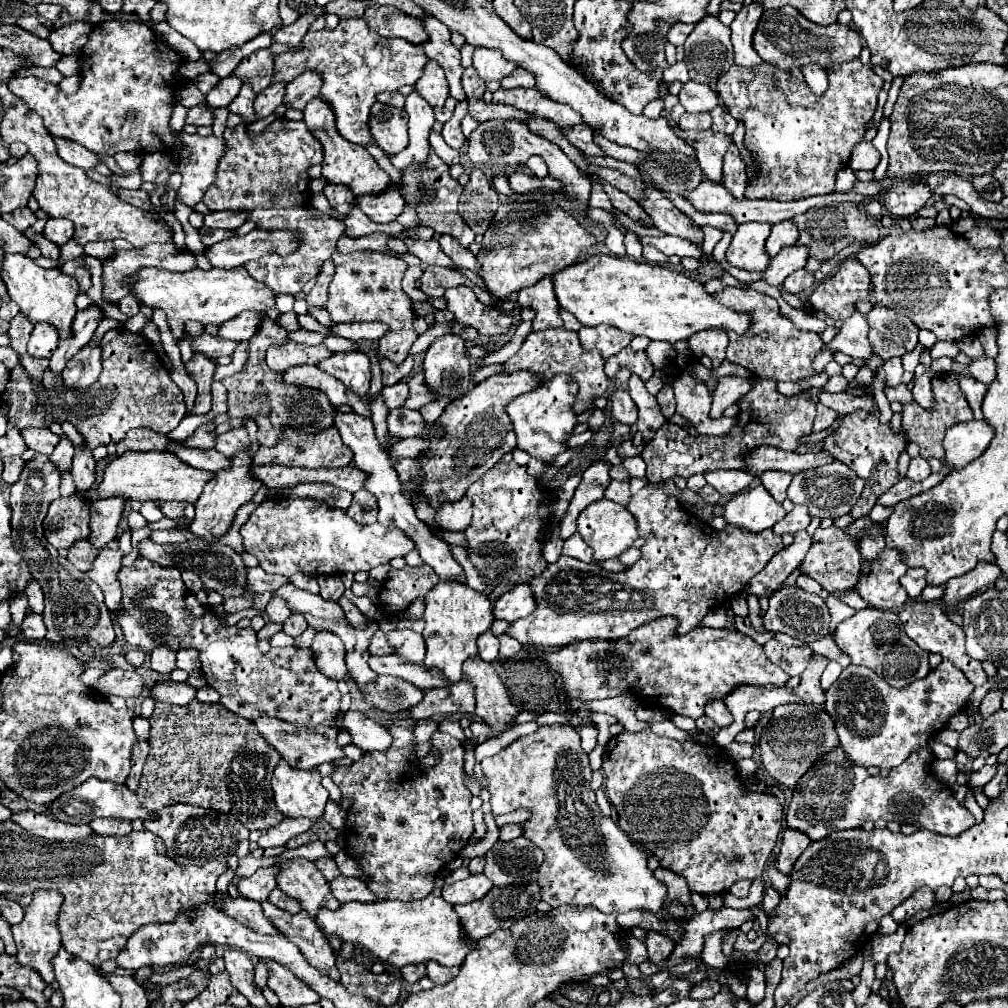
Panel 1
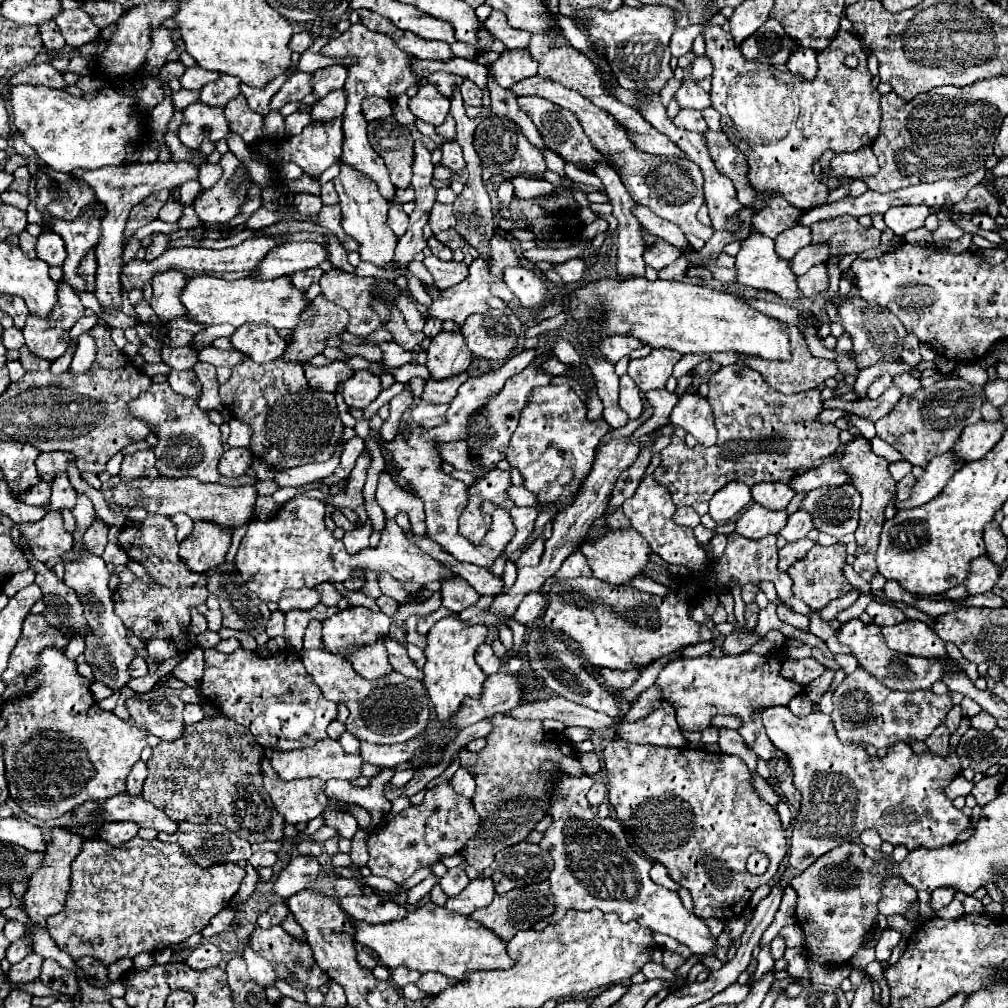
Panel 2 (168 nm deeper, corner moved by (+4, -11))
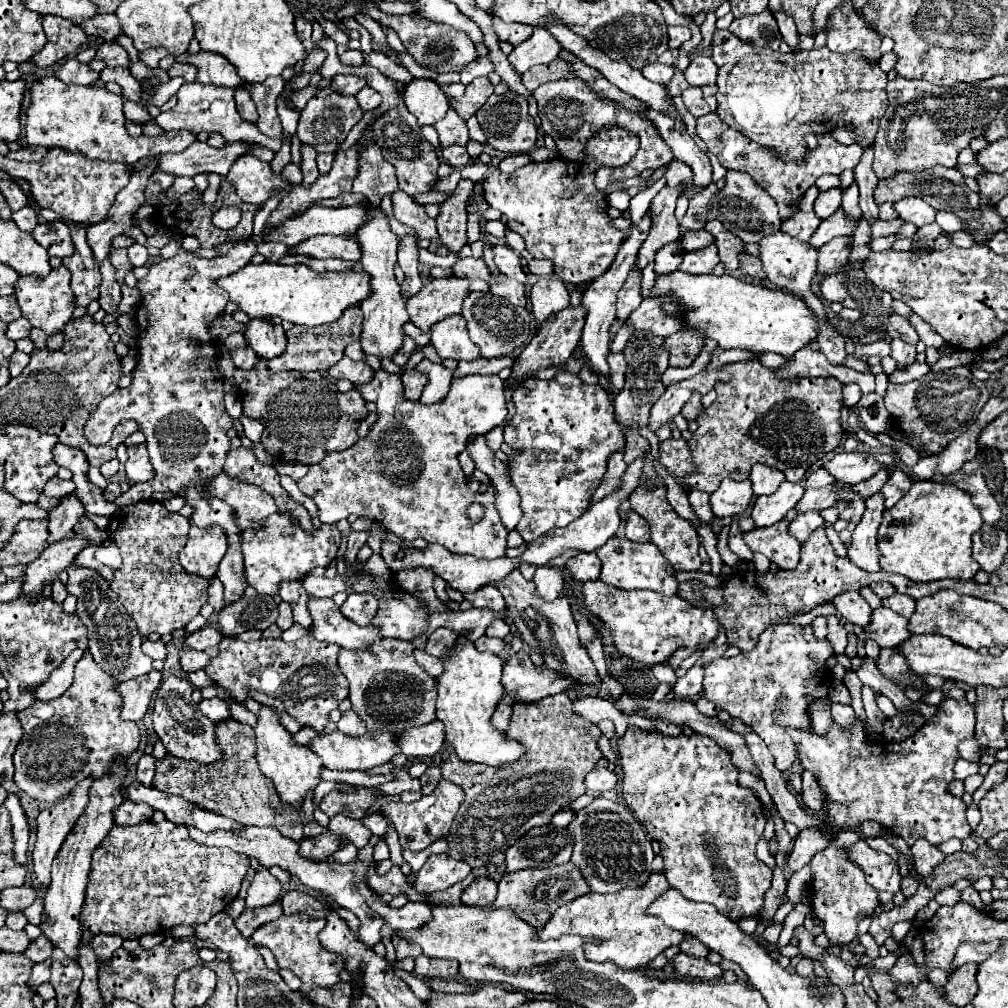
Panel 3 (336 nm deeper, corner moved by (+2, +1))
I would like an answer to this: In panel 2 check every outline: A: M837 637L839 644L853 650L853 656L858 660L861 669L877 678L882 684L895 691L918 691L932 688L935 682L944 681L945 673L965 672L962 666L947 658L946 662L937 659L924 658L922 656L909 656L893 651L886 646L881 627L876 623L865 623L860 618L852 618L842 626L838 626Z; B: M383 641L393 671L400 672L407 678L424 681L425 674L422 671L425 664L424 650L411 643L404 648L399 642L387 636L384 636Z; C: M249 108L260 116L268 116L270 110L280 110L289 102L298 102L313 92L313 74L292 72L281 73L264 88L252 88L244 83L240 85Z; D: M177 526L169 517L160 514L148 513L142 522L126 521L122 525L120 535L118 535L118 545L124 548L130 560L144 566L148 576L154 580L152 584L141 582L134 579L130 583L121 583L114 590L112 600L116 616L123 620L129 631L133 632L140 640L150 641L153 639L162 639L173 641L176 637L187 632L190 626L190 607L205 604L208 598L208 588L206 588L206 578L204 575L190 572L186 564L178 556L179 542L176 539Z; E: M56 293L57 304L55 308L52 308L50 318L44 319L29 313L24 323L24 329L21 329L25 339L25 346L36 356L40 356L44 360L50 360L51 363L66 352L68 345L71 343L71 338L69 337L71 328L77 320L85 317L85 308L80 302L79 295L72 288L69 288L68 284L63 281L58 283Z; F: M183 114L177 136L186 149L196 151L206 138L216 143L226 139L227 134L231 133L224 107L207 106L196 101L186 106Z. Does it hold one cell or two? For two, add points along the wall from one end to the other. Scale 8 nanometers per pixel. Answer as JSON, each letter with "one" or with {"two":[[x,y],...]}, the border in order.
{"A":"one","B":{"two":[[404,649],[412,661],[421,669]]},"C":{"two":[[292,72],[271,98],[268,104],[271,109]]},"D":"one","E":"one","F":"one"}

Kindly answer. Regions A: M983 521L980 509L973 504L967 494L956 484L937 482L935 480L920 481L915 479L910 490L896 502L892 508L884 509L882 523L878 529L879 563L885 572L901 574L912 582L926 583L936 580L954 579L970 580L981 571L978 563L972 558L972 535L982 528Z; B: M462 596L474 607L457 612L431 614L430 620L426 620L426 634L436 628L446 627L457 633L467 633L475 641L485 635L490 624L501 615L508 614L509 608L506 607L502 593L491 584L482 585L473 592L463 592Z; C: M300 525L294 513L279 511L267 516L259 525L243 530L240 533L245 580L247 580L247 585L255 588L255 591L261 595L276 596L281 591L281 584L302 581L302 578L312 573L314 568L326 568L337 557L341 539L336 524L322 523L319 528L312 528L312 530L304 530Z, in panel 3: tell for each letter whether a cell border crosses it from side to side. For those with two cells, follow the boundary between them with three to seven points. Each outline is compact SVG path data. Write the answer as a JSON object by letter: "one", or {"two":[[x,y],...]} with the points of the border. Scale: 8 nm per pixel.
{"A":"one","B":{"two":[[474,607],[492,607],[498,612],[505,607]]},"C":"one"}

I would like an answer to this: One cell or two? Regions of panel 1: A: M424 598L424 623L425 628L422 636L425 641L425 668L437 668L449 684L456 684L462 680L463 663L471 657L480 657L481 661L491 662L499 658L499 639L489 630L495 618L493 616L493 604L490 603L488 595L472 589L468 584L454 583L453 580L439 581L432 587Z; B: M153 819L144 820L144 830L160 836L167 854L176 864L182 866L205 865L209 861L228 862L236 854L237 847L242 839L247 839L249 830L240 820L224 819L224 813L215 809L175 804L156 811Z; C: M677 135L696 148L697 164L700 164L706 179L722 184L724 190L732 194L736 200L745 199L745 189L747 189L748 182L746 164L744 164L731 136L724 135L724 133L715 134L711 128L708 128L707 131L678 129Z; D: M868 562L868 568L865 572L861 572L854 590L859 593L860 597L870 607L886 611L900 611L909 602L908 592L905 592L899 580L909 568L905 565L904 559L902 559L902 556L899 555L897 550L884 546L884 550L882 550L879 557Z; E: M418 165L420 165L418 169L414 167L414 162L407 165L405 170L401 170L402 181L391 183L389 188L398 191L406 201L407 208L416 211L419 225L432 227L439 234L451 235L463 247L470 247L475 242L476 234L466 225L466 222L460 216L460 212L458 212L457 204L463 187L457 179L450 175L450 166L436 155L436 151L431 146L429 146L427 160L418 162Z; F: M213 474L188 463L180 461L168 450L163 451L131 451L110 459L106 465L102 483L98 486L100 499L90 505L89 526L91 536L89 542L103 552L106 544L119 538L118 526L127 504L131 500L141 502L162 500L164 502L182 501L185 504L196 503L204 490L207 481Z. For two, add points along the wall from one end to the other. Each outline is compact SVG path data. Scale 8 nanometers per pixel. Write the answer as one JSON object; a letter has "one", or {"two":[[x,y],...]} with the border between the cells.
{"A":{"two":[[488,630],[484,630],[477,637],[476,647],[478,655]]},"B":"one","C":{"two":[[734,146],[723,156],[721,183]]},"D":"one","E":"one","F":{"two":[[101,498],[122,496],[130,500]]}}

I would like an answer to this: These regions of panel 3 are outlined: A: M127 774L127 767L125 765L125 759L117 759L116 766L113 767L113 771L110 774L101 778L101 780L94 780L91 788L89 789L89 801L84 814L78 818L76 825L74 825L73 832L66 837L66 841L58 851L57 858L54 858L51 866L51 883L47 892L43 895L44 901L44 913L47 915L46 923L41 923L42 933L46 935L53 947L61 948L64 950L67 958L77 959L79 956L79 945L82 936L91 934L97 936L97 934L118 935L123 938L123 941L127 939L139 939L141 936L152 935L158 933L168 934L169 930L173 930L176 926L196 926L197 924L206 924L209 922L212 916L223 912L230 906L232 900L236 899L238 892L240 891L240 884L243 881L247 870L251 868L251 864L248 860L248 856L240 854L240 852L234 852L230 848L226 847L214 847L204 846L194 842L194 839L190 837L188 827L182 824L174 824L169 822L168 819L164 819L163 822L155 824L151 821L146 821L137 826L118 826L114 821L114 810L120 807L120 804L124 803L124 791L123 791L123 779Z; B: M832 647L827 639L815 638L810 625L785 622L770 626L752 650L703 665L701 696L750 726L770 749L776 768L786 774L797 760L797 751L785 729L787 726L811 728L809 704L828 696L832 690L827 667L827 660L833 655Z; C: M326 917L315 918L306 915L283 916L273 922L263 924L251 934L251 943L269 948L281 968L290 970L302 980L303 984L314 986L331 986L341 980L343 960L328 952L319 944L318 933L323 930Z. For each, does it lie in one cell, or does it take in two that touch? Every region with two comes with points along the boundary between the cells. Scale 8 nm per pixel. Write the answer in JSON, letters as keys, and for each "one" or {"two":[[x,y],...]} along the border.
{"A":{"two":[[114,824],[91,855],[84,898],[78,916],[78,926],[84,933]]},"B":"one","C":"one"}

